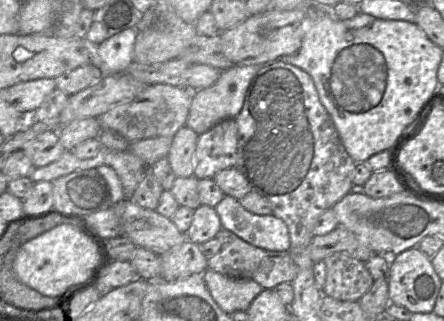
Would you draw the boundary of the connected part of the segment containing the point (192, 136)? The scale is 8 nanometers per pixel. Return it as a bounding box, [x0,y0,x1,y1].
[168,126,198,178]

